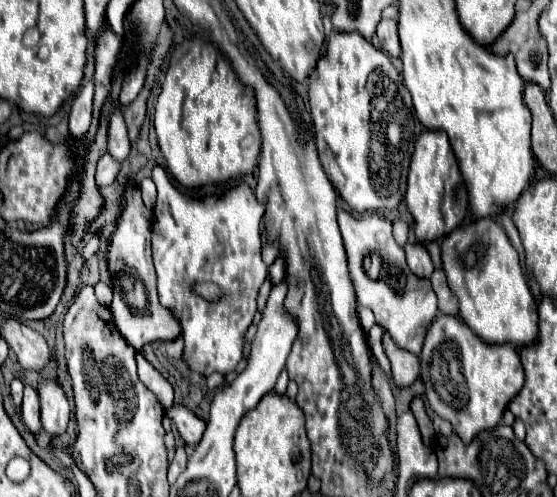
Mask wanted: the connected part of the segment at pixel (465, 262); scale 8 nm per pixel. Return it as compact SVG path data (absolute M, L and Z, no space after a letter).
M478 218L468 224L462 224L450 236L440 240L442 246L442 264L448 276L448 284L452 294L458 298L458 314L460 318L488 344L532 344L538 338L538 312L536 298L532 296L528 282L524 278L518 252L510 244L506 232L494 218Z

